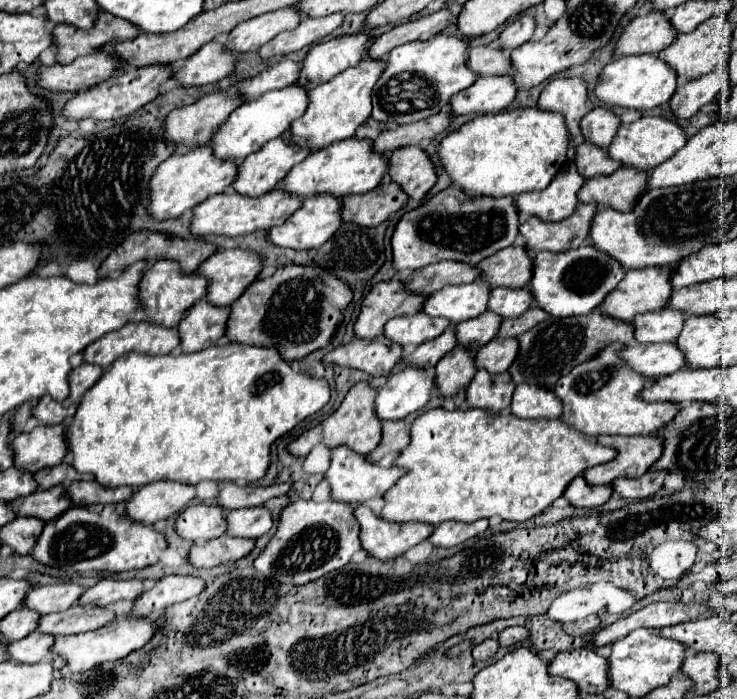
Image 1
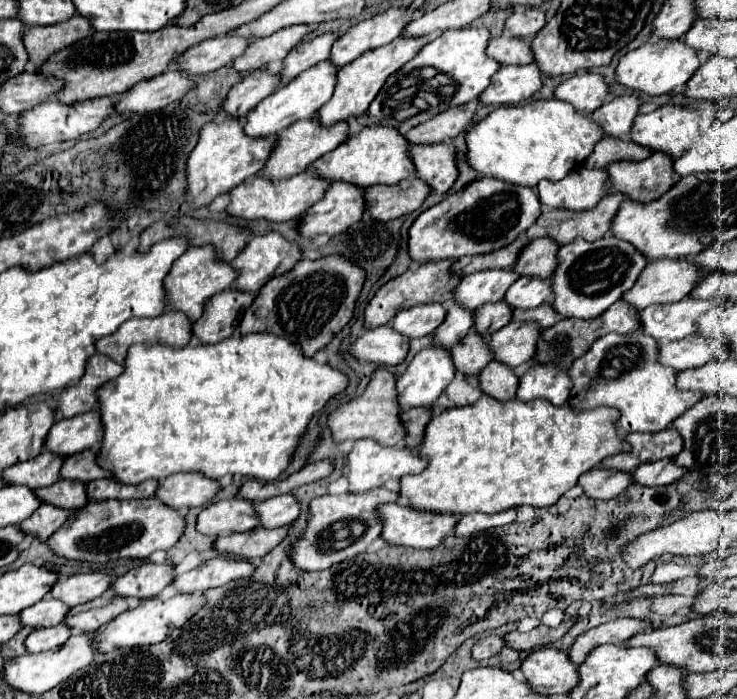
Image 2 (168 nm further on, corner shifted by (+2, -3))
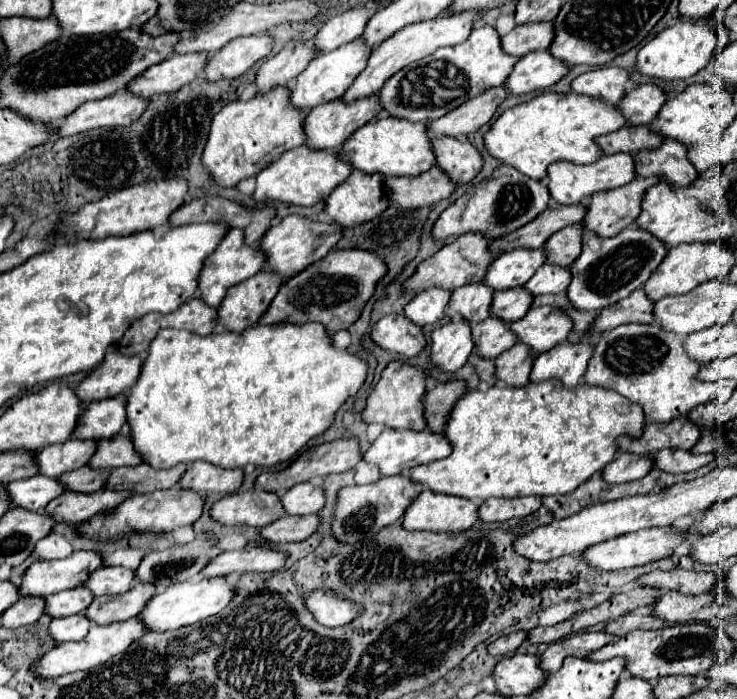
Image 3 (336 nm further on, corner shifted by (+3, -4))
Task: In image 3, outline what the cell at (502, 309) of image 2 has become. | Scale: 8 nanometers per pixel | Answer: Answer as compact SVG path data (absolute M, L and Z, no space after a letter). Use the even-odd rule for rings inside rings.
M515 288L513 292L493 292L493 302L491 302L491 314L501 318L503 322L511 324L519 318L523 318L529 310L533 296L525 292L525 288Z

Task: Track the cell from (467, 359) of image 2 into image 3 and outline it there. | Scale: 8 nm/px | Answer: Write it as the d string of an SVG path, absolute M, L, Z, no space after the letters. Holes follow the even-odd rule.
M489 316L481 324L475 324L471 332L473 332L477 354L489 360L497 358L501 352L509 350L517 342L513 340L513 332L509 332L509 326L495 316Z

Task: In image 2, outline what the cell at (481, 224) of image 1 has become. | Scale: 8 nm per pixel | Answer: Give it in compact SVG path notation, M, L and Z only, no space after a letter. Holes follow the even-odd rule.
M480 177L464 191L426 209L410 227L410 257L414 261L442 261L448 257L482 255L510 245L520 233L536 223L540 215L538 195L530 187L502 183L502 179Z

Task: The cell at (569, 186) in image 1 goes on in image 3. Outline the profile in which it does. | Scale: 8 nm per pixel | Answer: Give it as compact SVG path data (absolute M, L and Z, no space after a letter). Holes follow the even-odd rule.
M613 154L613 156L601 156L593 164L585 166L573 166L573 164L551 164L547 168L547 188L551 198L555 198L561 204L579 204L587 196L603 190L611 190L617 186L627 184L635 178L633 172L633 156L629 154Z

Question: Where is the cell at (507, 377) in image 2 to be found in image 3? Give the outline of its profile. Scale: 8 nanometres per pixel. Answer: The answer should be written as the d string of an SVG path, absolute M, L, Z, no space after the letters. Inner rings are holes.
M515 344L507 352L495 358L495 378L513 388L523 388L529 384L529 368L533 364L529 348Z

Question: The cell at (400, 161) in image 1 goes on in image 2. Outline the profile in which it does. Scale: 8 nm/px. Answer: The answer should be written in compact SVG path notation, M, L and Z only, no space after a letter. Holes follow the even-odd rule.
M444 141L430 145L412 145L410 155L420 179L424 179L436 193L450 191L450 187L458 179L454 143Z

